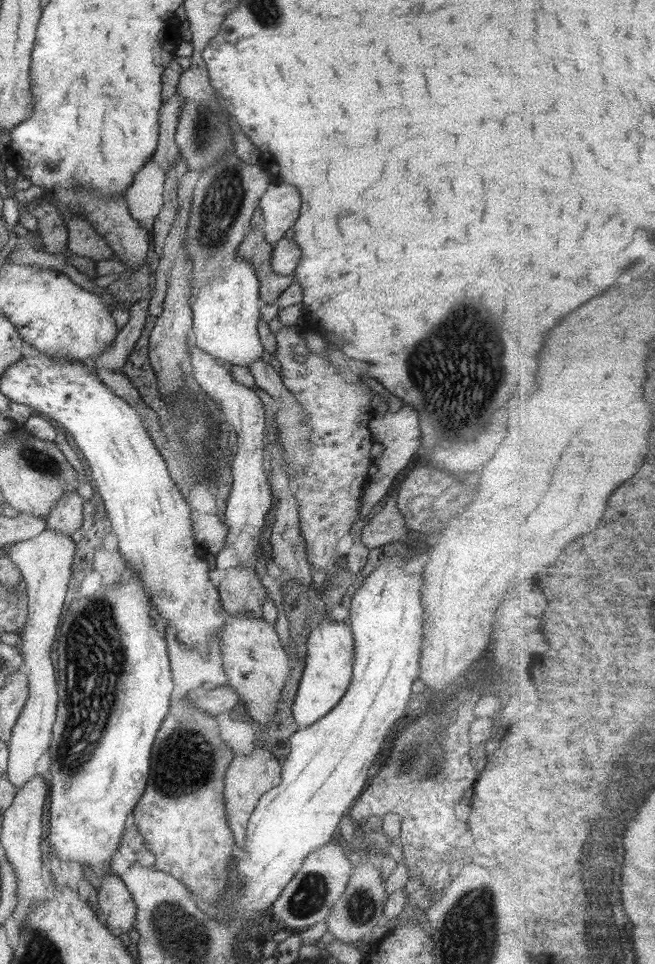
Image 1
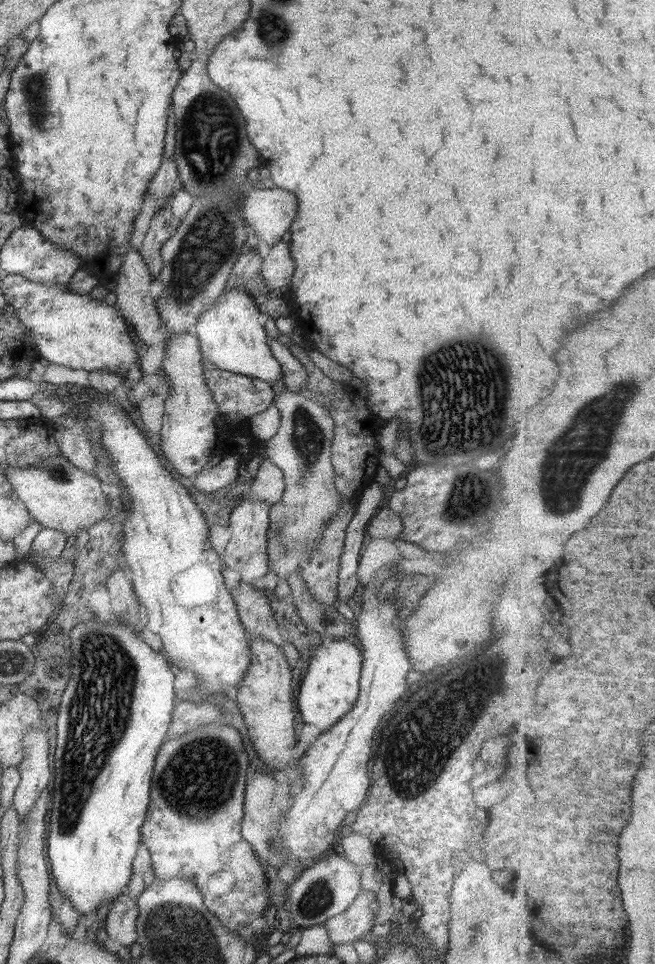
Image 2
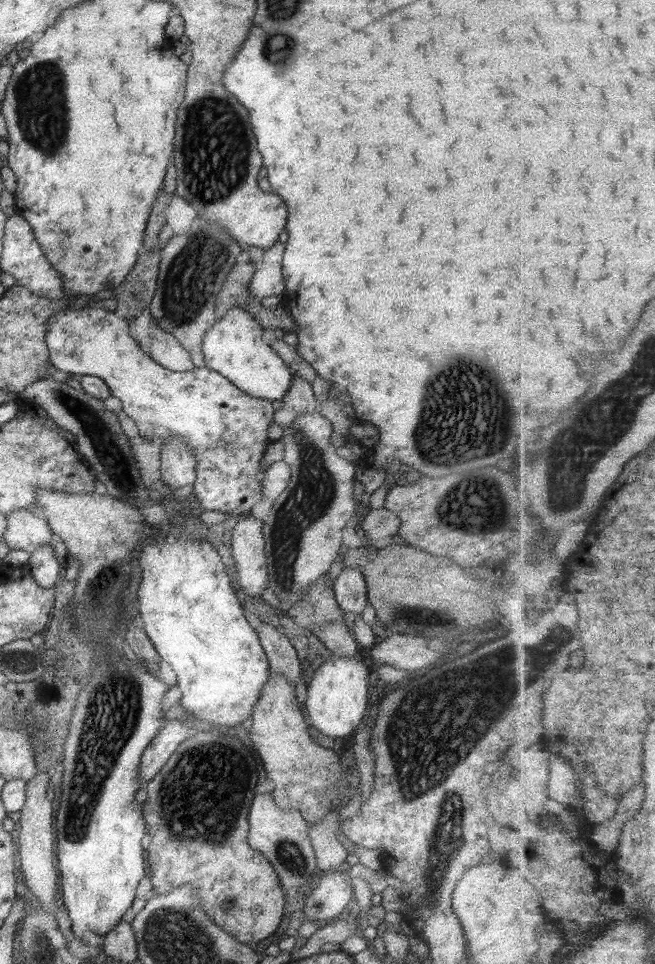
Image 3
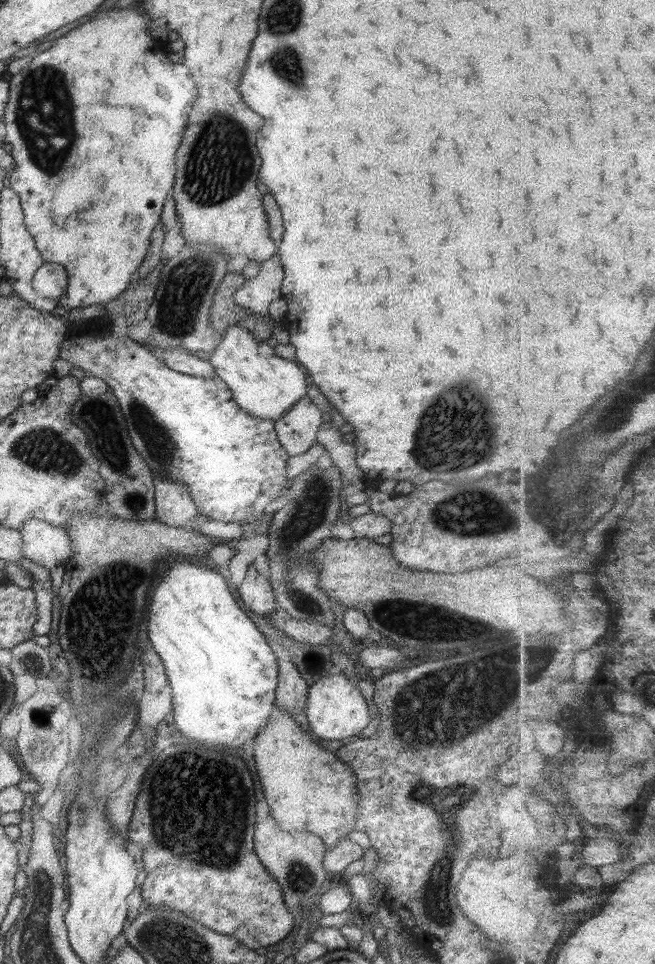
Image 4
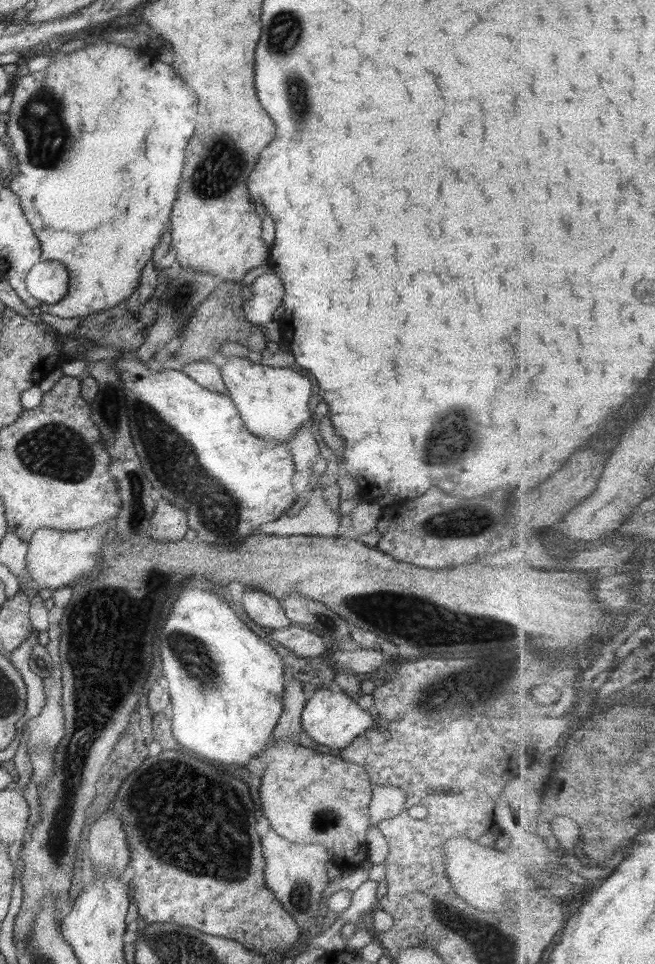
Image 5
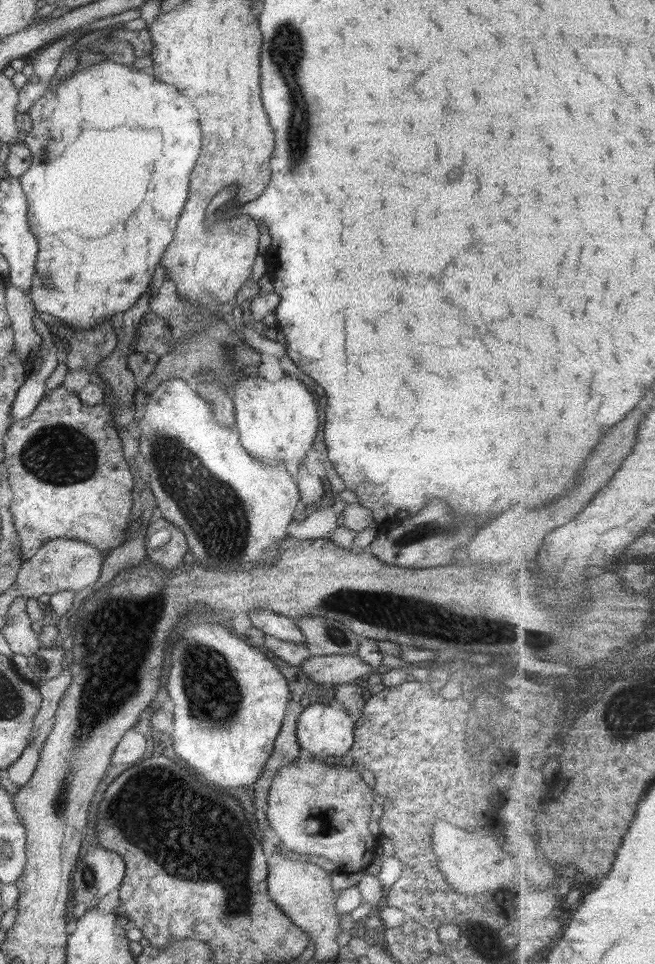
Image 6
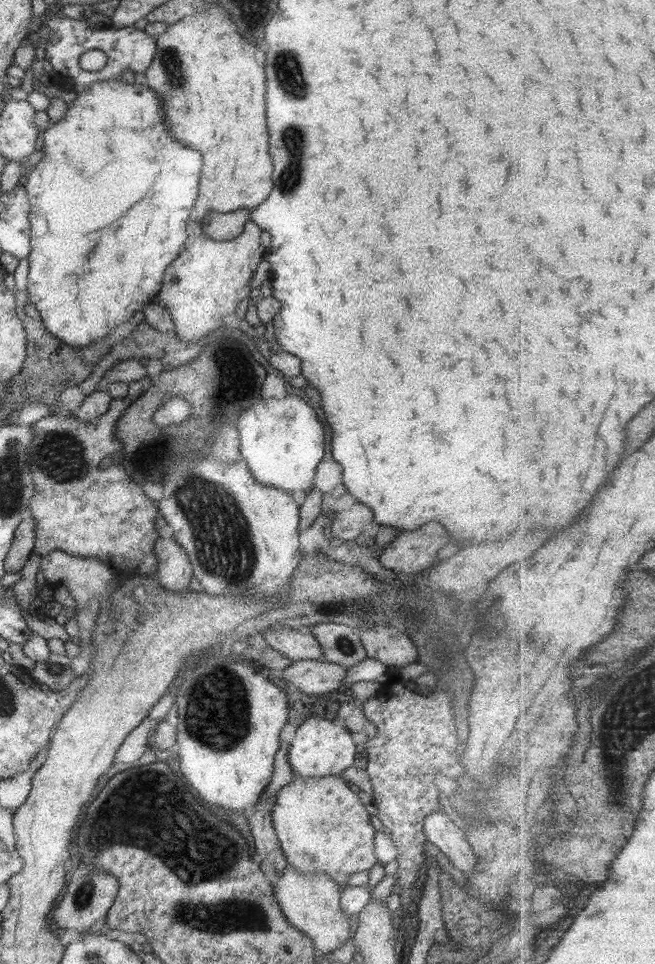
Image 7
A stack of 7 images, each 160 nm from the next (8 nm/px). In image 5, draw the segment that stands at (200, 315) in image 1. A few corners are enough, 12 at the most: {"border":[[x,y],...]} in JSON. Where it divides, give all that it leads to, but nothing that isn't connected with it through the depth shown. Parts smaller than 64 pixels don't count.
{"border":[[226,356],[244,427],[287,444],[311,411],[299,370]]}

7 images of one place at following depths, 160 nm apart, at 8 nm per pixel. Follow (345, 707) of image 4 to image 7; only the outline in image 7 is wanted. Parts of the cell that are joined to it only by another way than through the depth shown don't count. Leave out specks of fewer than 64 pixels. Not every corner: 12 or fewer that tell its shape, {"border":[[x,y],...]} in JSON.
{"border":[[311,716],[287,753],[295,777],[338,775],[355,760],[355,741]]}

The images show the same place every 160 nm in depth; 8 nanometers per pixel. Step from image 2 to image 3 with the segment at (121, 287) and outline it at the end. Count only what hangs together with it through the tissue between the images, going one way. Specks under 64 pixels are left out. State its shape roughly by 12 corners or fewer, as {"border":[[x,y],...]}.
{"border":[[150,318],[148,355],[170,371],[193,370],[190,354]]}

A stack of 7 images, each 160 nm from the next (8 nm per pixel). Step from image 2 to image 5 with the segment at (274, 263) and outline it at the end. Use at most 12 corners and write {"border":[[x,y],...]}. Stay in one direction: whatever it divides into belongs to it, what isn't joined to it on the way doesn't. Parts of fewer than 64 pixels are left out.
{"border":[[272,272],[257,276],[241,306],[244,319],[265,325],[283,298]]}

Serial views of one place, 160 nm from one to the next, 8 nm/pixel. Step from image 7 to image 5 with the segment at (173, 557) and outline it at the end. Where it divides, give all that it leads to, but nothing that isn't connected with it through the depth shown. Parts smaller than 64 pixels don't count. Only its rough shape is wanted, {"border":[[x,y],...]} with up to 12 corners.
{"border":[[155,499],[151,541],[175,542],[188,529],[187,515]]}

